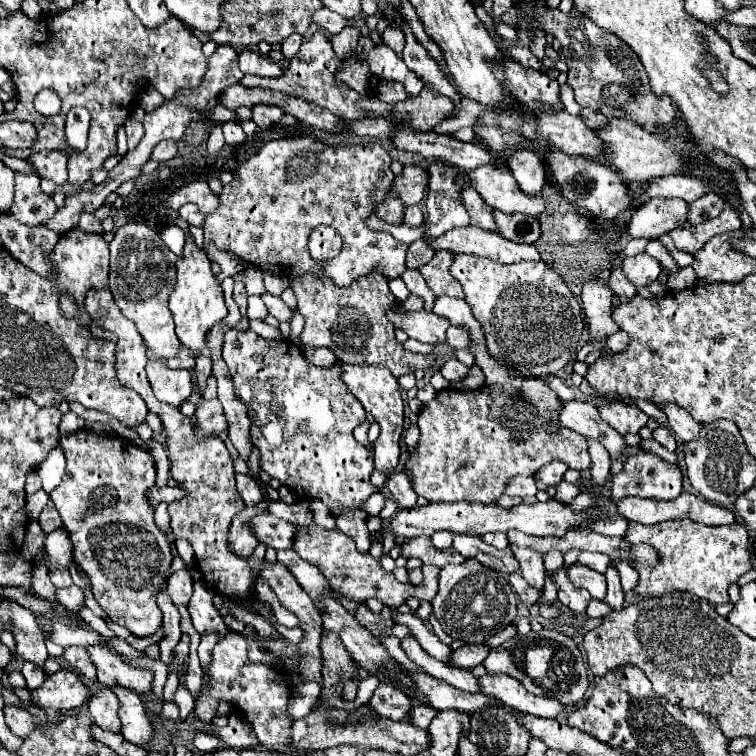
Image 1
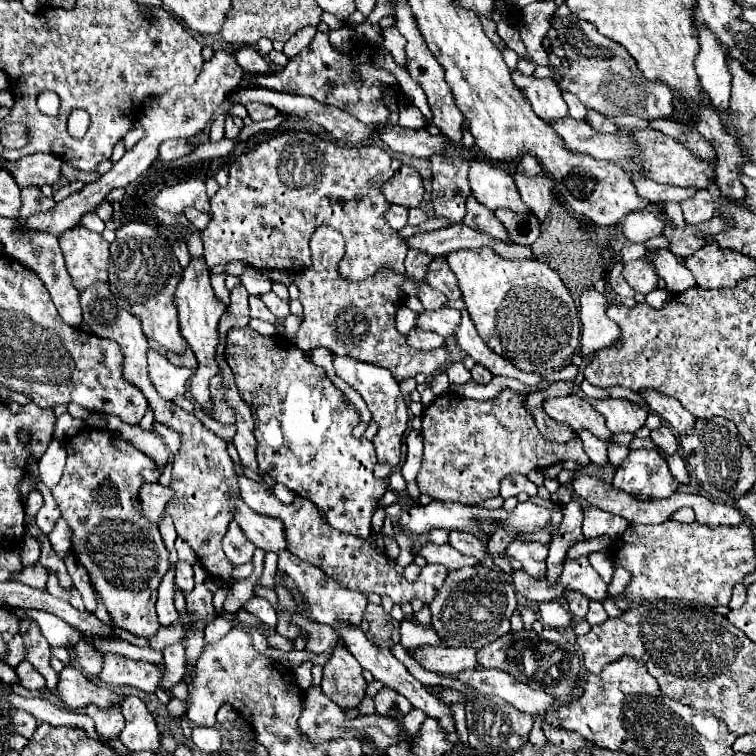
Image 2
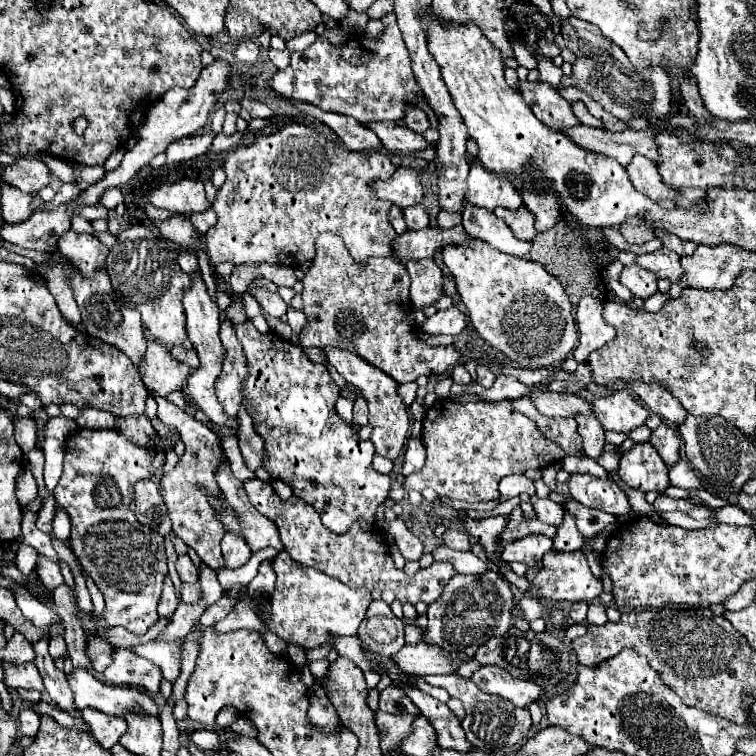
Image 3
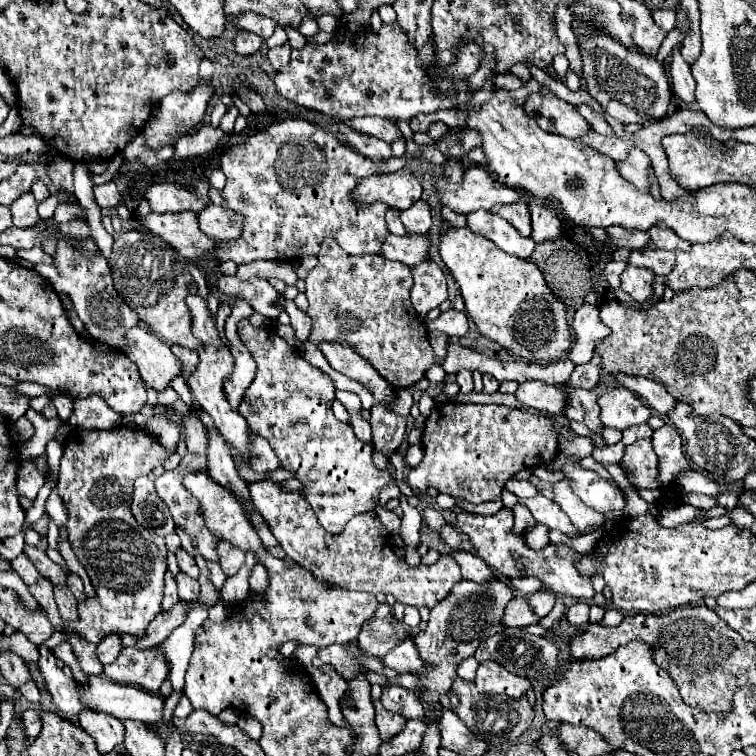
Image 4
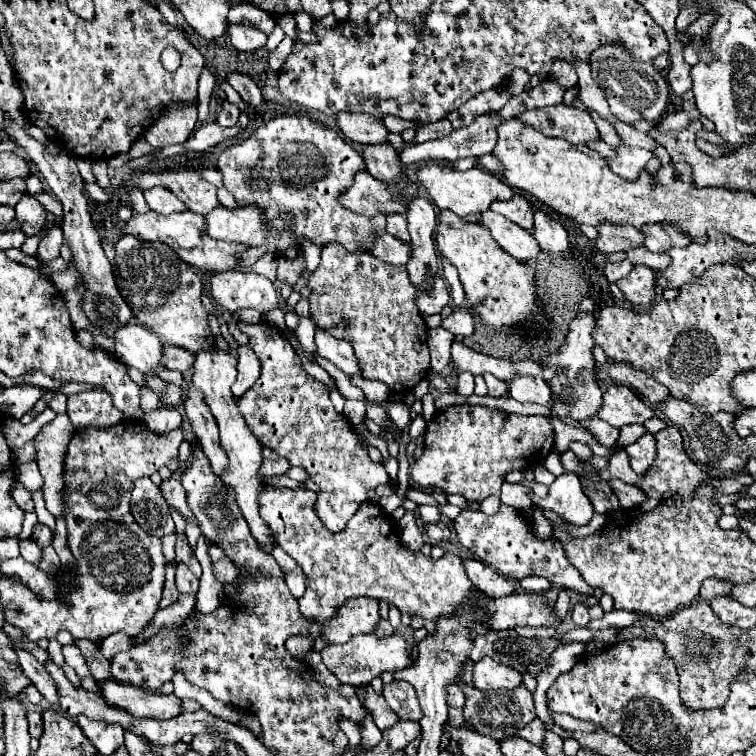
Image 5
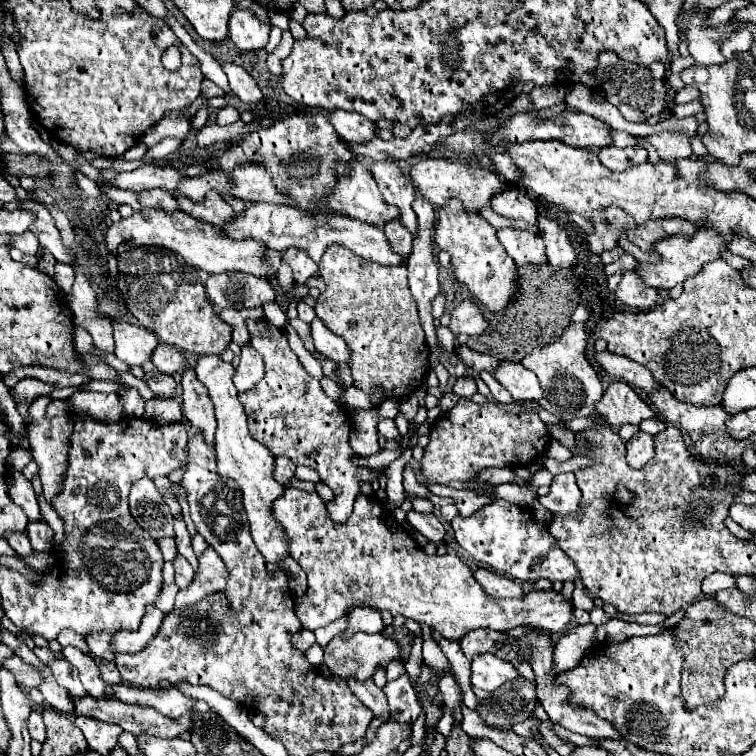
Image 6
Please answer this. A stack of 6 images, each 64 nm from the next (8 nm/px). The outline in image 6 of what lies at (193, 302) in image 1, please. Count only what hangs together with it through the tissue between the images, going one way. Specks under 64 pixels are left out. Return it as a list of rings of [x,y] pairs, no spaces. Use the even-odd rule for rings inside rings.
[[[202,354],[196,360],[194,372],[196,372],[196,378],[208,388],[208,396],[214,404],[214,412],[216,412],[216,420],[218,420],[218,430],[216,430],[218,474],[222,474],[222,478],[232,478],[238,484],[256,548],[260,550],[260,554],[264,558],[268,558],[276,566],[280,566],[278,560],[282,556],[288,556],[288,542],[284,542],[284,530],[280,530],[280,526],[276,526],[276,522],[272,522],[270,504],[272,504],[272,498],[276,498],[284,492],[284,488],[272,478],[274,458],[272,458],[270,450],[266,446],[262,446],[260,442],[256,442],[248,432],[246,414],[244,414],[244,408],[240,406],[238,392],[232,384],[232,376],[236,370],[234,370],[232,362],[224,362],[220,356]]]

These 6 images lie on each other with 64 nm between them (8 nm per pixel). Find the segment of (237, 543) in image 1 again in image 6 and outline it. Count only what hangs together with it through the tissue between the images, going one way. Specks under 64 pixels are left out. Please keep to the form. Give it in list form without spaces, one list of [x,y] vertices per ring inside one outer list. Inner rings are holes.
[[[208,548],[198,558],[198,562],[200,562],[200,570],[198,570],[192,586],[178,592],[174,610],[188,608],[188,606],[204,600],[208,596],[208,592],[222,592],[226,588],[230,572],[226,570],[226,566],[224,566],[222,558],[216,554],[216,550]]]

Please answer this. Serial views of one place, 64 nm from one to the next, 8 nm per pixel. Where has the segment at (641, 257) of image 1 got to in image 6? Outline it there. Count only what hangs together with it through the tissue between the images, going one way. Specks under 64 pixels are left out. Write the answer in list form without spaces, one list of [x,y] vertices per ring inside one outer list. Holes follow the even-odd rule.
[[[636,270],[624,272],[624,276],[618,284],[616,296],[620,298],[620,302],[624,302],[626,306],[632,306],[632,308],[652,308],[658,300],[656,288],[648,286]]]

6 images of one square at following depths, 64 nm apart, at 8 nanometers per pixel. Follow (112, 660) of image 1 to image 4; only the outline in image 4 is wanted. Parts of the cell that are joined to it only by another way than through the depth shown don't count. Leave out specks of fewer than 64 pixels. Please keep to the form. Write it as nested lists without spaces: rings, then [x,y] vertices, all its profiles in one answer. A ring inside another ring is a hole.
[[[120,650],[116,662],[104,668],[104,674],[112,682],[142,686],[148,692],[158,692],[162,680],[166,680],[168,664],[154,650]]]

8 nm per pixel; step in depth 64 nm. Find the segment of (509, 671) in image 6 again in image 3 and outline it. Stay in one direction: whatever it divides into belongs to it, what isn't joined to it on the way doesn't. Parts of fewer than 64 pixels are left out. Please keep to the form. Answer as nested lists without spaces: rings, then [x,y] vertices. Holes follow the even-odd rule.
[[[482,666],[478,672],[470,678],[482,692],[496,694],[506,700],[510,700],[518,708],[528,708],[532,702],[538,702],[544,698],[544,692],[540,686],[514,678],[506,670],[498,670],[498,666]]]

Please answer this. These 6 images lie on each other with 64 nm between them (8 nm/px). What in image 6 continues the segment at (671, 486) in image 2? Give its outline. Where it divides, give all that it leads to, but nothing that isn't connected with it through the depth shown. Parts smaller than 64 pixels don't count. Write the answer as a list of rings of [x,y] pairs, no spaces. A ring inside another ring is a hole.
[[[638,432],[626,444],[626,460],[636,470],[640,470],[652,456],[654,456],[654,438],[646,432]]]

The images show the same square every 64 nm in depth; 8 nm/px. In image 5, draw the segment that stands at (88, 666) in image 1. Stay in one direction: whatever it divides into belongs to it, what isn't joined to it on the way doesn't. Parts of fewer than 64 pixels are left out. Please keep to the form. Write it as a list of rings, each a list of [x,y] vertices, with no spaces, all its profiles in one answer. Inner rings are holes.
[[[116,632],[116,634],[108,636],[108,638],[104,638],[104,642],[100,646],[100,654],[106,660],[112,660],[118,652],[124,652],[128,648],[132,648],[132,638],[126,636],[126,634],[122,634],[122,632]]]

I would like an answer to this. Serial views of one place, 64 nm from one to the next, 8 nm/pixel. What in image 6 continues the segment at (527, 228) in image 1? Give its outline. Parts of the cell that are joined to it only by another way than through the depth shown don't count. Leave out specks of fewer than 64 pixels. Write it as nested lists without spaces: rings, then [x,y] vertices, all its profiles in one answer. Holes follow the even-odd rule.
[[[508,188],[504,194],[498,194],[490,202],[492,210],[510,220],[524,220],[530,226],[536,224],[536,206],[534,202],[520,192],[518,188]]]

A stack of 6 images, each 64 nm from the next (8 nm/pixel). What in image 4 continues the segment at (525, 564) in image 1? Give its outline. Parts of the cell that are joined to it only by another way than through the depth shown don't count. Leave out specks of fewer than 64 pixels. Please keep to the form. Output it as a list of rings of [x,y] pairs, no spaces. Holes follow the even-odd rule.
[[[536,524],[536,528],[524,536],[524,544],[532,550],[544,550],[550,544],[548,528],[544,524]]]

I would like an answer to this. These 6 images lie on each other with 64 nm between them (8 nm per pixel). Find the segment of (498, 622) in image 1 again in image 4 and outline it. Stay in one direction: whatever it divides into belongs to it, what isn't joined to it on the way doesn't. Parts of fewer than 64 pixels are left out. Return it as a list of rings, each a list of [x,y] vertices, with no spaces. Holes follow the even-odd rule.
[[[496,576],[484,584],[472,582],[472,580],[460,580],[450,590],[450,594],[430,610],[428,628],[414,638],[422,658],[434,666],[434,668],[428,668],[428,674],[418,676],[426,686],[426,692],[422,694],[422,698],[428,698],[428,702],[434,702],[434,706],[440,706],[438,696],[442,692],[448,692],[456,676],[458,664],[464,658],[472,656],[484,638],[490,638],[492,634],[500,634],[504,630],[502,616],[504,616],[504,608],[512,598],[514,596],[510,586]]]

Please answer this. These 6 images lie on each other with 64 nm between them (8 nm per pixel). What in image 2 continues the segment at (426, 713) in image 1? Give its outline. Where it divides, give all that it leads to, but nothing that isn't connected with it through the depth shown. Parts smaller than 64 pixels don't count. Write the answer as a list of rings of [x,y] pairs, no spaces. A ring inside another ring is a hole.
[[[412,708],[404,718],[400,718],[400,722],[402,722],[402,726],[404,726],[404,730],[406,730],[408,734],[416,734],[416,732],[418,732],[418,726],[424,724],[426,718],[428,718],[428,714],[424,714],[422,710]]]

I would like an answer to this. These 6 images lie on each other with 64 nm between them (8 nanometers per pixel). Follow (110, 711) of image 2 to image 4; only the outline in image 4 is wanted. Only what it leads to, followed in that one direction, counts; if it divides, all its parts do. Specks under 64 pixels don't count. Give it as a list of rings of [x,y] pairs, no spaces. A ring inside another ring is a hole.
[[[82,710],[80,726],[96,740],[96,746],[102,754],[108,754],[116,744],[124,740],[124,724],[116,718],[108,718],[108,714]]]

